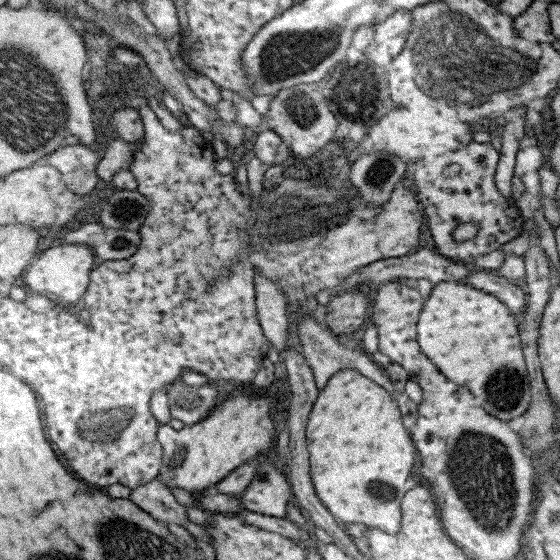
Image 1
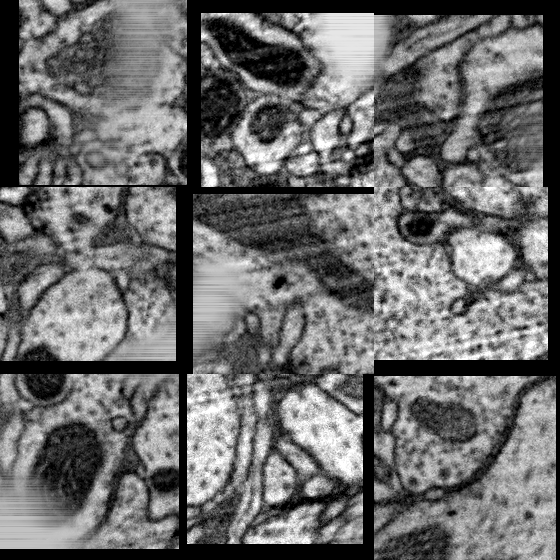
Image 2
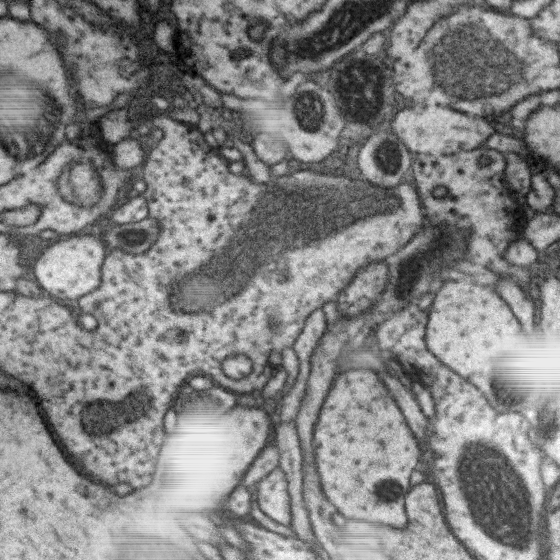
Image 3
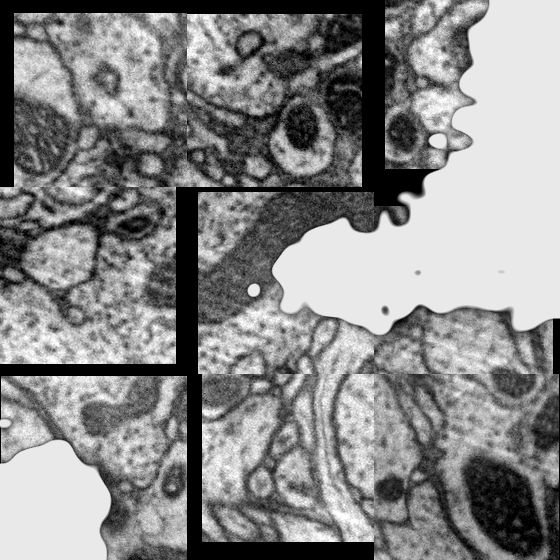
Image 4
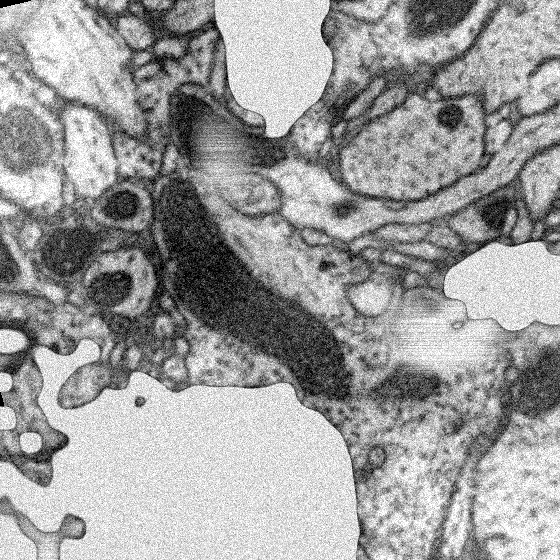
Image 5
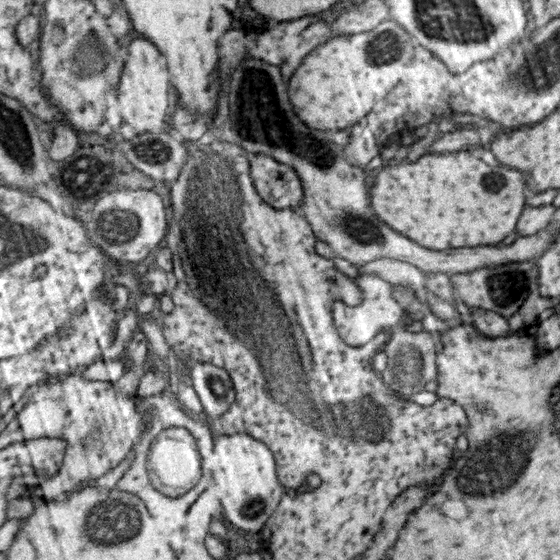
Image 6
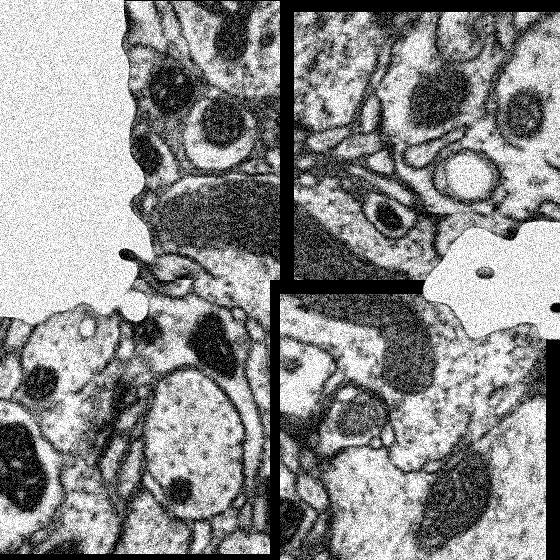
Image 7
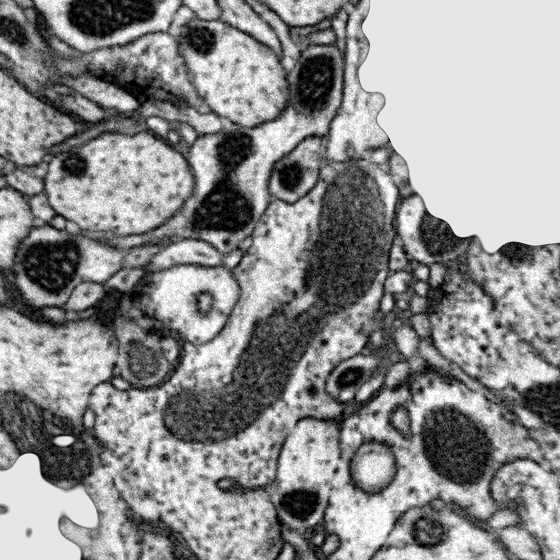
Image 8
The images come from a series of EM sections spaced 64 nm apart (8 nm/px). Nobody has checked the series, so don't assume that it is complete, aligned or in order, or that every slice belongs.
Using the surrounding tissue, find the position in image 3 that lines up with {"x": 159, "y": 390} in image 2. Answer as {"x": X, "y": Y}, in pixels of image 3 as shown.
{"x": 392, "y": 402}

